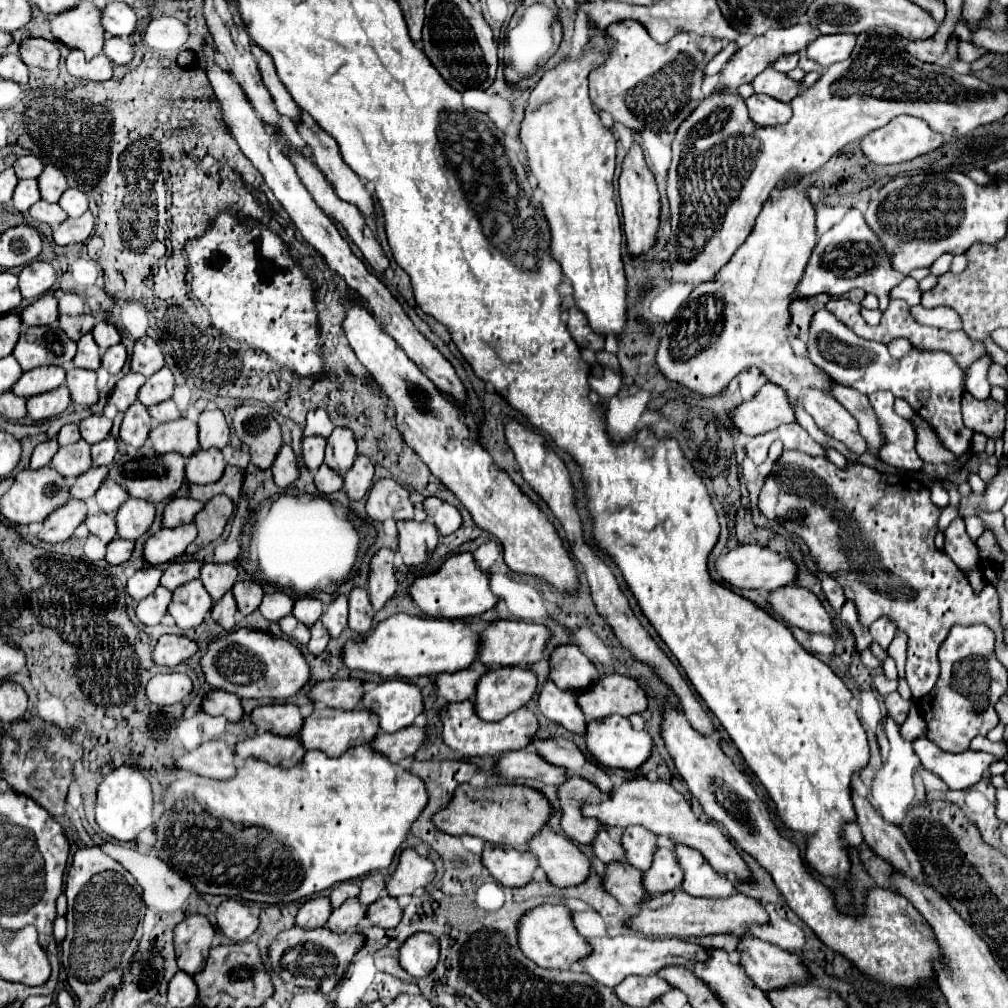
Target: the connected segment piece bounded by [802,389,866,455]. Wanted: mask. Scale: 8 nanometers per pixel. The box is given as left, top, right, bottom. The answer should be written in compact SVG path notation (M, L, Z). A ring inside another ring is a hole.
M810 389L802 399L802 407L812 415L814 423L826 435L842 441L850 451L858 455L866 451L866 441L858 433L856 419L840 403L836 403L836 399L820 389Z

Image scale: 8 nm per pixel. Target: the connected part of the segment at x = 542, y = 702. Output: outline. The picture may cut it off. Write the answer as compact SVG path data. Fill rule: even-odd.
M552 679L542 683L540 695L538 695L538 711L546 719L558 725L564 725L572 733L582 735L586 729L586 719L576 703L576 695L572 695L572 691L558 689L552 683Z

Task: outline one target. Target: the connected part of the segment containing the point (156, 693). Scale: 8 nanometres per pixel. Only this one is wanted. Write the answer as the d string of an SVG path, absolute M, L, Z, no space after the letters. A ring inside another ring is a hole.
M182 673L154 675L146 685L146 697L154 705L174 705L192 691L192 681Z

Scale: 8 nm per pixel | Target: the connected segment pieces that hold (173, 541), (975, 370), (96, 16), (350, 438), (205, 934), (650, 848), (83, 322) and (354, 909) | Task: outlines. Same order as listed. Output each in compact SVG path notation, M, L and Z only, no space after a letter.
M192 523L174 529L162 527L160 531L156 531L146 539L144 561L150 565L164 565L180 557L194 539L196 539L196 527Z
M986 355L968 369L966 387L968 387L970 395L976 395L976 399L988 399L990 397L990 383L986 381L986 371L988 371L990 363L992 363L992 359L990 359L990 355Z
M88 1L78 3L72 11L64 11L50 19L50 31L56 41L70 49L80 49L88 59L98 55L104 45L104 29L100 25L100 9Z
M336 427L332 435L326 439L326 457L324 463L332 467L338 475L344 475L354 463L356 457L356 443L354 443L354 433L344 427Z
M190 915L174 929L174 951L180 971L196 975L204 969L214 929L204 915Z
M624 827L620 835L620 843L626 851L626 861L640 869L646 871L652 865L652 855L656 851L656 835L650 833L644 827Z
M82 313L82 315L60 315L58 325L60 325L60 329L66 335L70 335L74 341L78 341L80 335L92 331L94 317L92 315L86 315L86 313Z
M346 899L338 909L332 911L326 927L330 931L336 931L336 933L344 933L344 931L352 931L358 921L362 921L366 909L358 903L358 899Z

